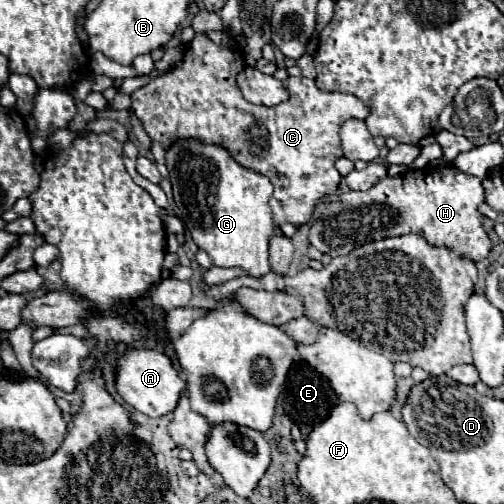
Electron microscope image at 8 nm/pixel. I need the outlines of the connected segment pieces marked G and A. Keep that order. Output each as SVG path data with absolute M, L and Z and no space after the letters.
M181 140L167 148L167 170L181 220L195 244L209 254L215 266L243 268L247 276L269 274L269 240L275 234L269 198L271 182L239 166L227 150L199 140Z
M127 350L117 360L117 390L135 410L159 418L175 410L187 382L177 374L171 360L155 350Z

